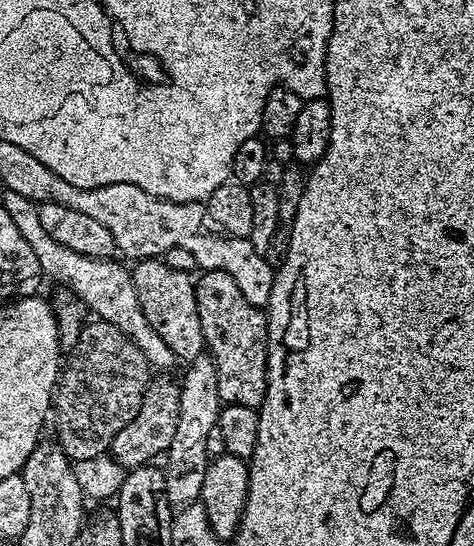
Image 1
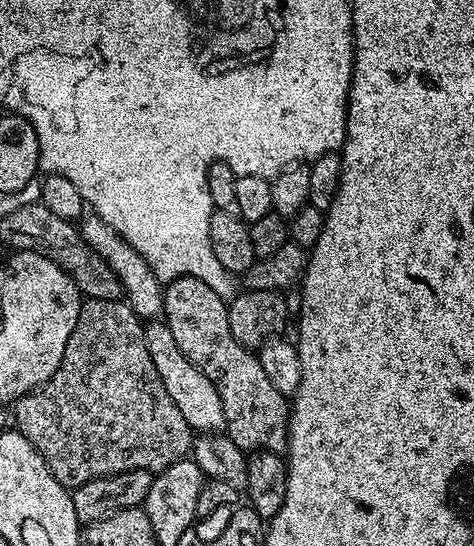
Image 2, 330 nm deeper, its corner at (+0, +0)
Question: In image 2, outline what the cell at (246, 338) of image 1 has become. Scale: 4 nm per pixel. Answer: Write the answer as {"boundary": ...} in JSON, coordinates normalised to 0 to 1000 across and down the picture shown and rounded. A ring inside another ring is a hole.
{"boundary":[[[407,505],[352,515],[346,531],[346,592],[359,597],[376,641],[451,700],[460,729],[468,729],[477,795],[519,832],[536,828],[597,830],[608,819],[612,740],[561,692],[546,650],[498,626],[485,612],[481,559],[435,516]]]}

